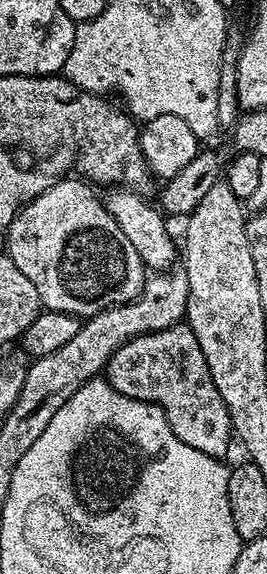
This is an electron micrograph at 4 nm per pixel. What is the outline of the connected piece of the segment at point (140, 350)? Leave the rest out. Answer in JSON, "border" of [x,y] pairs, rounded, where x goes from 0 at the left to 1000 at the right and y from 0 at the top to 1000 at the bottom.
{"border":[[[700,564],[607,571],[592,578],[558,578],[457,599],[412,620],[397,639],[397,662],[431,679],[457,683],[457,690],[577,700],[599,707],[652,760],[667,760],[682,774],[712,774],[712,780],[742,780],[742,787],[772,787],[772,794],[790,798],[850,800],[854,775],[876,770],[861,718],[790,660],[787,641],[775,639],[772,622],[742,603],[738,587]]]}

